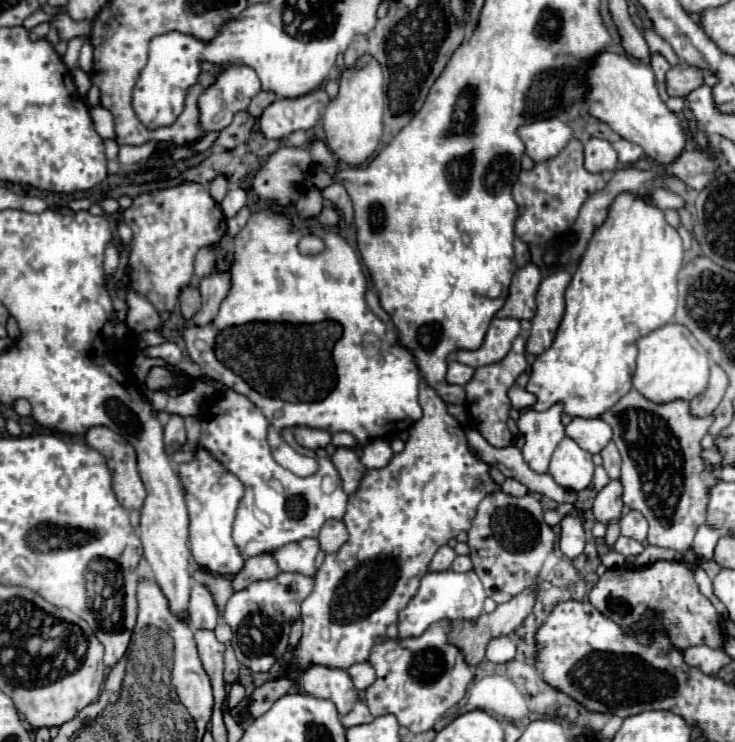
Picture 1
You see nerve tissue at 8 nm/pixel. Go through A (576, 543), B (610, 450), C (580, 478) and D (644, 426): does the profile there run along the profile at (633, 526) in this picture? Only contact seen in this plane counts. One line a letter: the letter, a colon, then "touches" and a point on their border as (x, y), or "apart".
A: apart
B: apart
C: apart
D: touches (645, 521)

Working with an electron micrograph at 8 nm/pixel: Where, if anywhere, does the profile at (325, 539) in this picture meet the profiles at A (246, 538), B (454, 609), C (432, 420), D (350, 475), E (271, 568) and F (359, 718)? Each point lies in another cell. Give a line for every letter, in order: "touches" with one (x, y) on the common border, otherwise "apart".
A: touches (324, 522)
B: apart
C: touches (346, 539)
D: apart
E: apart
F: apart

